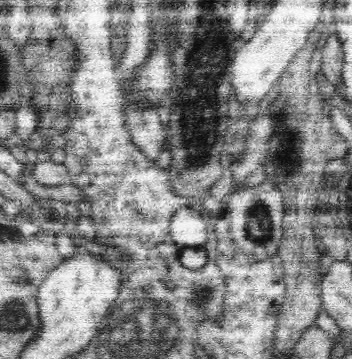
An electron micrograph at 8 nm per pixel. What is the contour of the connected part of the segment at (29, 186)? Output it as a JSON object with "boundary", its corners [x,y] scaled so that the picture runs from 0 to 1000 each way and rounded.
{"boundary":[[[57,485],[45,501],[85,540],[111,549],[111,554],[159,554],[188,568],[205,565],[213,571],[222,571],[233,557],[253,560],[233,524],[216,521],[202,507],[182,515],[125,515],[111,510],[91,485]]]}

